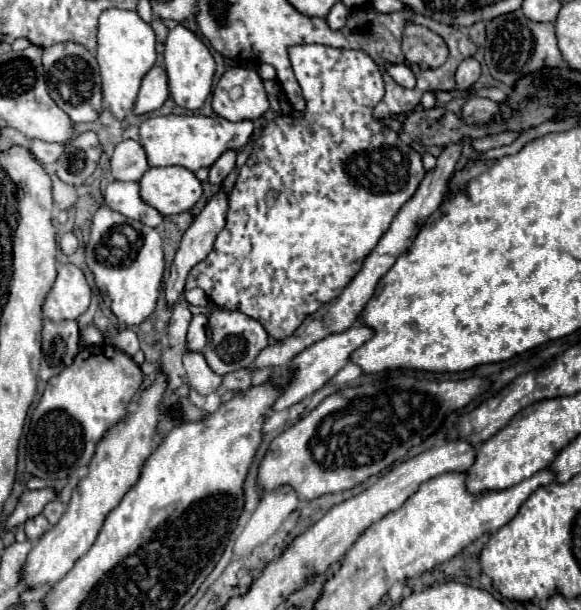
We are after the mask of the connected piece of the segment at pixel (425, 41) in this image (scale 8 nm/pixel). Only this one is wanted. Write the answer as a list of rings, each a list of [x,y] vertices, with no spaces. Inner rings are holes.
[[[407,21],[403,29],[401,49],[405,53],[405,59],[419,65],[421,69],[437,69],[447,59],[447,45],[443,37],[413,21]]]

